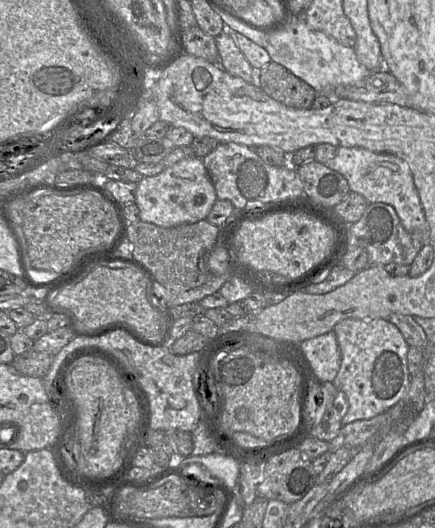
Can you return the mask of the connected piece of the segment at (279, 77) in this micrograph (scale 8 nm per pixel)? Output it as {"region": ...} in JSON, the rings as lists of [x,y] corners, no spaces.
{"region":[[[272,60],[261,67],[260,88],[276,101],[297,109],[311,108],[317,95],[309,84]]]}

